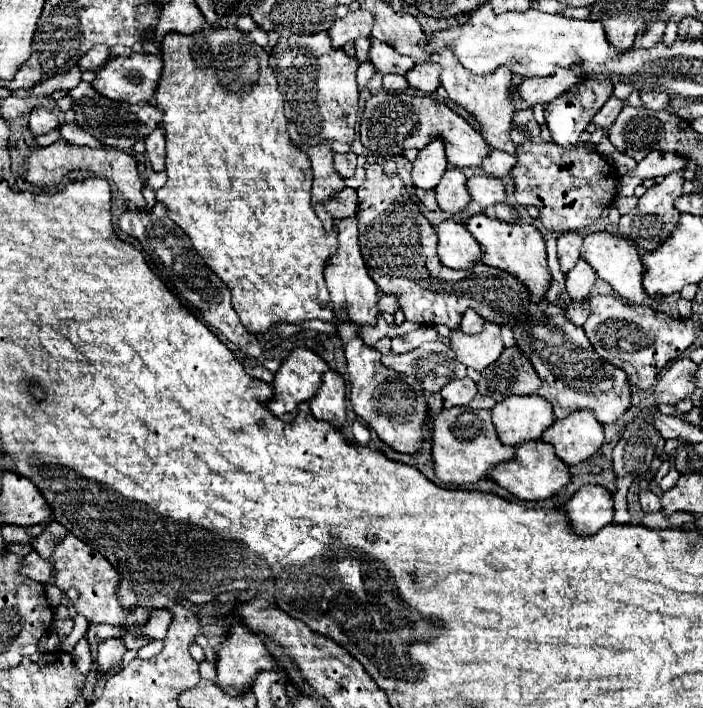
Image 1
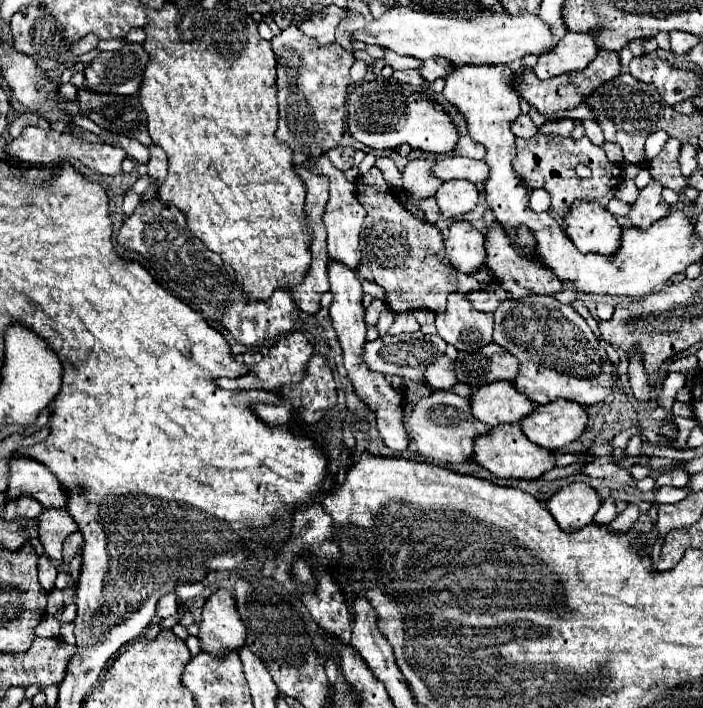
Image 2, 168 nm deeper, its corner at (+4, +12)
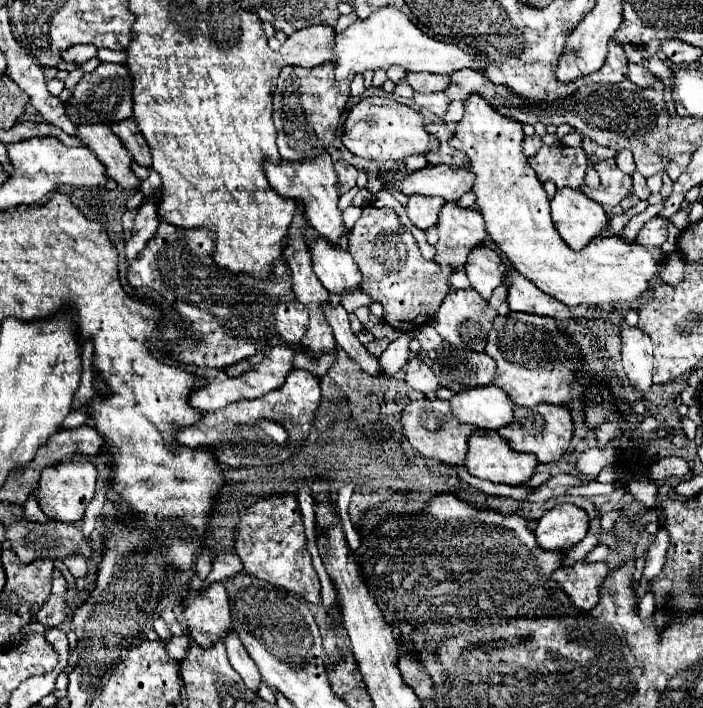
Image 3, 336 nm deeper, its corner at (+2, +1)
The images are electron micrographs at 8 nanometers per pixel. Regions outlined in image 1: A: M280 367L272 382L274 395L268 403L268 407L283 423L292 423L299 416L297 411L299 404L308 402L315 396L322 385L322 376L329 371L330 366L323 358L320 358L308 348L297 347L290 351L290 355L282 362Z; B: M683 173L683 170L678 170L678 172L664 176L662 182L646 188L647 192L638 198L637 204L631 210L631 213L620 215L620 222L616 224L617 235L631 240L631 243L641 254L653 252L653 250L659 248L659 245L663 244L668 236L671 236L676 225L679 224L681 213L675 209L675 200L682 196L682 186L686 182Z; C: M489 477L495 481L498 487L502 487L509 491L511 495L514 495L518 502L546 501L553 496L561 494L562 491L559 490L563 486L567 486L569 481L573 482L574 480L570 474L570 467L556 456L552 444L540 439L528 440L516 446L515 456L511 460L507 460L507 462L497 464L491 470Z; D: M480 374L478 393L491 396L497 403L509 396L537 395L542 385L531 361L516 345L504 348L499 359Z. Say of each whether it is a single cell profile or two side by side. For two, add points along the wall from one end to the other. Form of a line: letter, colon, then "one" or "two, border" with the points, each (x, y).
A: one
B: one
C: one
D: one

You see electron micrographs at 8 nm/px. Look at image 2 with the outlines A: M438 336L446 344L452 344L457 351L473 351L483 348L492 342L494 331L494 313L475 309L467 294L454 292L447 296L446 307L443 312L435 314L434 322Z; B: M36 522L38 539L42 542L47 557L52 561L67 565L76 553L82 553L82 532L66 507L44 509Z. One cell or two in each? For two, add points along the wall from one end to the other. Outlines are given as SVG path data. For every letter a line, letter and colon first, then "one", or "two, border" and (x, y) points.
A: one
B: two, border (78, 531), (69, 534), (62, 543), (62, 561)

